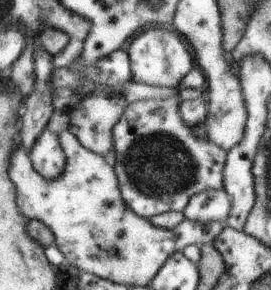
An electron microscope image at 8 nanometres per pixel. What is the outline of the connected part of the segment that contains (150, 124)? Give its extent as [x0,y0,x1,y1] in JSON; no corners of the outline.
[111,98,226,218]

